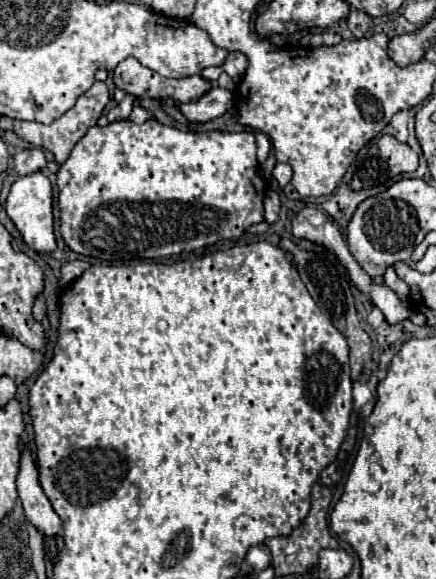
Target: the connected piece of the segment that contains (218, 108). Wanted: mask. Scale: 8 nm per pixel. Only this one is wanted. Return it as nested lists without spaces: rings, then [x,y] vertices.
[[[211,87],[203,97],[191,103],[179,103],[179,111],[191,123],[207,123],[221,117],[231,103],[231,93],[221,87]]]

